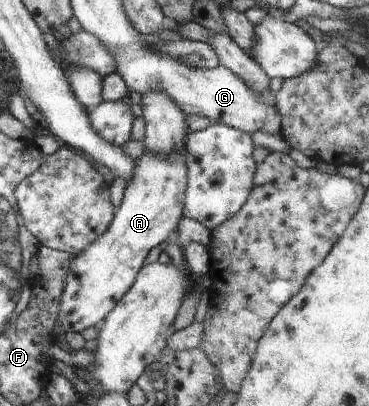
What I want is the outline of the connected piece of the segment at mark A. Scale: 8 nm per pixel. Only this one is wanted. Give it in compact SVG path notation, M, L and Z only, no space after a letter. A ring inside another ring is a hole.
M184 148L161 157L149 152L136 162L136 172L125 190L121 205L115 210L110 229L86 250L73 256L62 293L59 319L64 332L81 332L104 322L111 310L134 286L137 272L151 252L179 224L186 193L186 159Z

